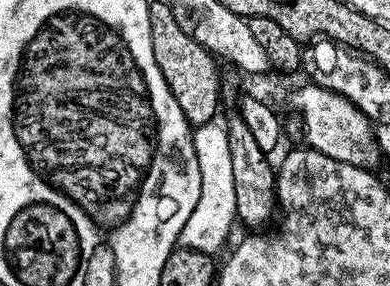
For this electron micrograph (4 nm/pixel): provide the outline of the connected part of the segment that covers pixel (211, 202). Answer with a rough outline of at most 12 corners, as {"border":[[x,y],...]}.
{"border":[[196,128],[201,192],[179,243],[216,256],[237,219],[231,149]]}

